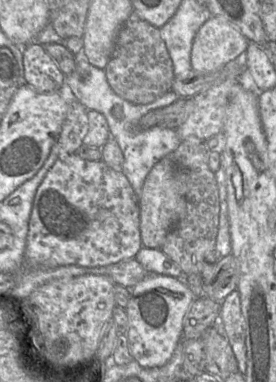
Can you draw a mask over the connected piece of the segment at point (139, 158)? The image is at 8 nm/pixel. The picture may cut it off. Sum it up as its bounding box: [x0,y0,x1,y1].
[65,53,181,198]

